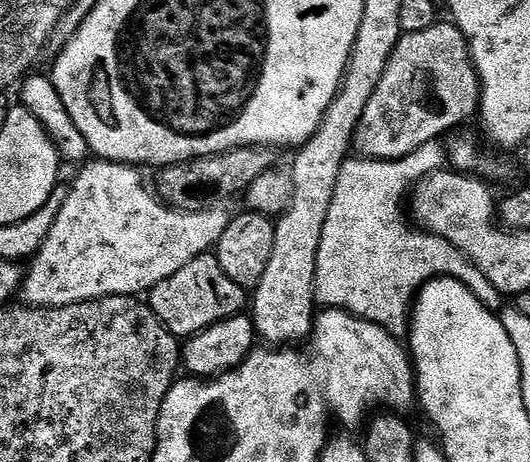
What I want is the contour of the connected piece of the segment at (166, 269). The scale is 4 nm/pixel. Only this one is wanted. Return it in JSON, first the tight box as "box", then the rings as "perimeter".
{"box":[21,159,229,309],"perimeter":[[[91,159],[76,173],[79,174],[71,189],[66,190],[67,198],[45,243],[30,258],[21,281],[22,300],[37,309],[56,309],[82,301],[96,301],[102,297],[146,294],[157,283],[169,279],[169,275],[177,275],[185,263],[193,263],[193,259],[201,254],[212,252],[218,246],[229,220],[229,213],[223,207],[196,213],[182,213],[179,209],[171,208],[159,200],[149,185],[147,190],[139,174],[142,172],[133,165]]]}

